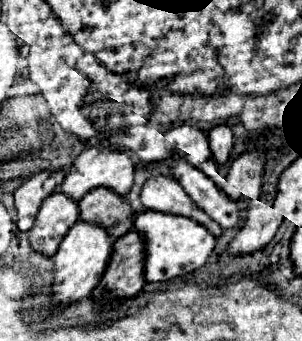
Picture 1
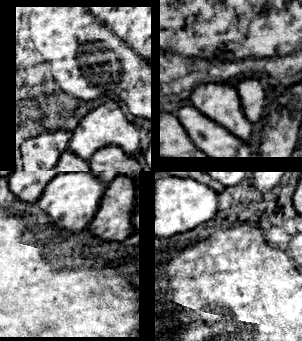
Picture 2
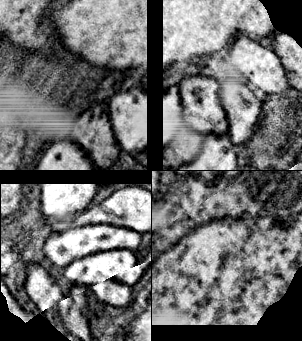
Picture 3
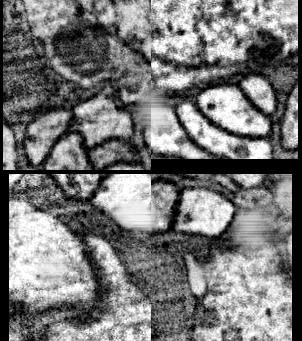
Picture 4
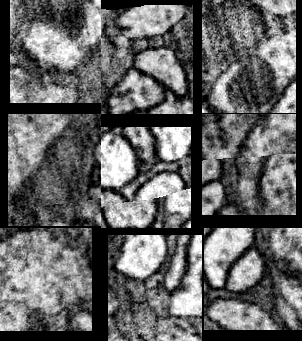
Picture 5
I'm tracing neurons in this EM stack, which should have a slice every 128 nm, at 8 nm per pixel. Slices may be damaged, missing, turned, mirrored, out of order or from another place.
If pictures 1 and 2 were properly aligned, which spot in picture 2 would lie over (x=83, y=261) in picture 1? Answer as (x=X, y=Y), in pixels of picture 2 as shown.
(x=62, y=215)

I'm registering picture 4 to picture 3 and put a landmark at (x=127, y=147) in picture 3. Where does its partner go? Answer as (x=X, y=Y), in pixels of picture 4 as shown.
(x=145, y=187)

